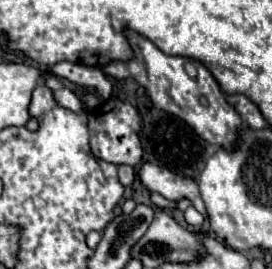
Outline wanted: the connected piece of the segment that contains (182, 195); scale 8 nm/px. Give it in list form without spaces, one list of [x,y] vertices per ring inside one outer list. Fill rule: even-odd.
[[[145,163],[139,169],[139,179],[149,191],[157,191],[165,199],[171,199],[171,201],[189,199],[193,207],[205,215],[205,207],[199,197],[199,187],[195,179],[183,179],[183,175],[175,175],[171,169],[151,165],[151,163]]]

